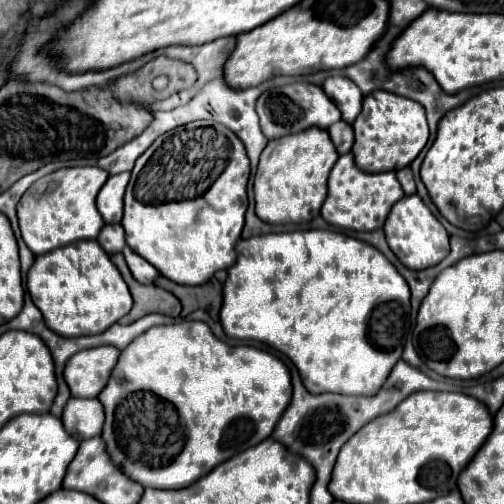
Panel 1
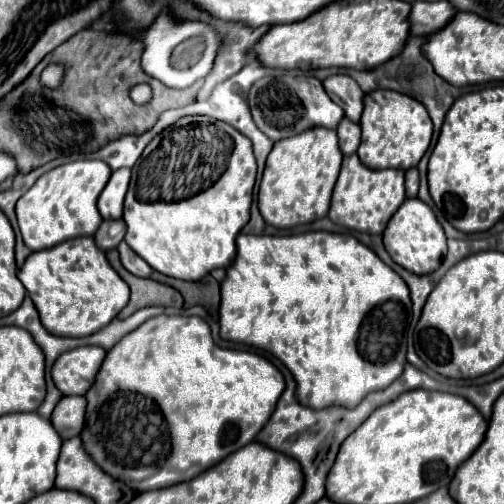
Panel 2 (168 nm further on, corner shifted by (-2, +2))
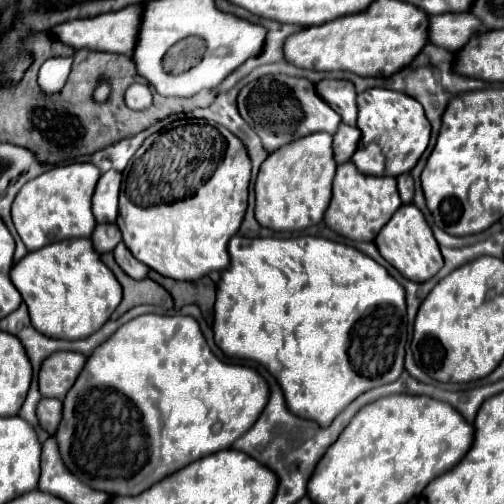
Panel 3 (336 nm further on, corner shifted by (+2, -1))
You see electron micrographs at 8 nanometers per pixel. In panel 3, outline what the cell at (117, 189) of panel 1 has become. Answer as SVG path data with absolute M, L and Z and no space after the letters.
M106 171L98 179L94 197L92 197L92 211L98 223L114 223L118 215L118 193L120 193L122 175L118 171Z

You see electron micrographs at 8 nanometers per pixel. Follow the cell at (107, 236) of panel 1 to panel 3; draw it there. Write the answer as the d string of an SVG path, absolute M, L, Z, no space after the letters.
M114 223L96 225L96 229L92 233L92 243L98 253L112 251L120 241L122 241L122 233L120 233L118 225L114 225Z

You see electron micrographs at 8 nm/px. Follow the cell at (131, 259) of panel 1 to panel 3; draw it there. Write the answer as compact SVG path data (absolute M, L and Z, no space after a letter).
M118 243L114 249L114 259L116 263L132 277L132 279L144 279L148 275L148 267L144 263L140 263L124 243Z

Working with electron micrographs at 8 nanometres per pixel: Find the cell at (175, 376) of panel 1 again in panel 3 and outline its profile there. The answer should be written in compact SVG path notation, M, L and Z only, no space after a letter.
M146 313L142 317L136 317L128 323L124 323L112 337L108 337L100 347L96 347L96 351L92 351L92 355L86 359L86 365L80 371L76 383L68 389L66 397L62 399L62 419L56 429L56 443L58 443L60 457L64 459L64 465L88 487L106 491L108 495L140 495L142 491L146 491L148 487L158 483L162 477L186 467L188 463L192 463L200 457L206 457L210 453L228 449L240 435L244 435L244 431L248 431L248 427L252 427L252 423L256 423L266 401L268 401L266 381L250 367L222 363L206 345L200 325L196 323L194 317Z

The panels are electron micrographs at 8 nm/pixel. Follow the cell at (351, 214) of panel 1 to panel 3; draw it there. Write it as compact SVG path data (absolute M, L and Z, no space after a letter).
M352 161L338 165L332 189L332 201L324 215L326 225L342 237L352 241L374 241L380 229L390 221L394 211L402 205L394 177L372 177L360 173Z

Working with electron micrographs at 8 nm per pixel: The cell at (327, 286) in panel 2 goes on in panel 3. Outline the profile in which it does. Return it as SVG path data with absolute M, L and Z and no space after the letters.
M232 237L230 267L222 271L214 305L214 341L228 355L264 365L282 387L294 415L328 427L358 395L396 381L404 371L406 301L404 287L372 257L322 237L262 239Z

